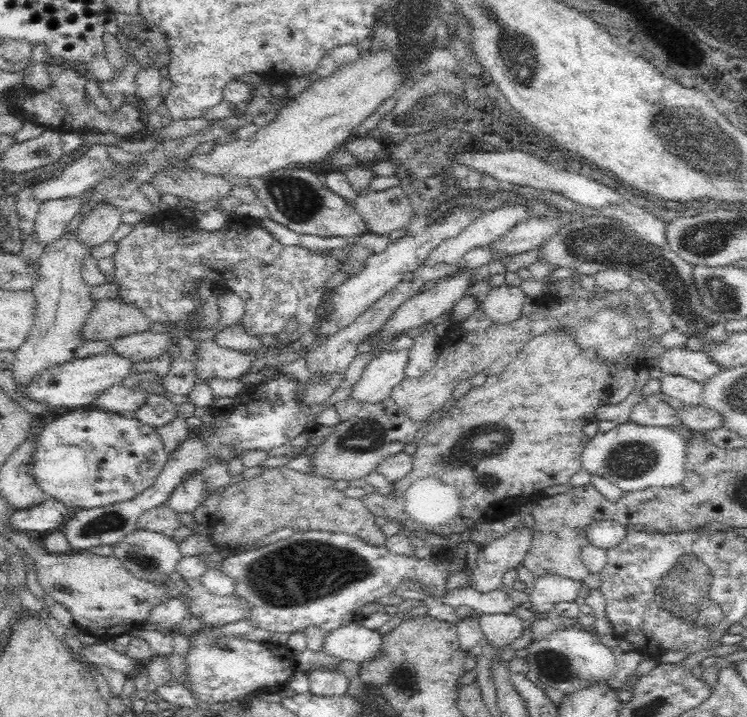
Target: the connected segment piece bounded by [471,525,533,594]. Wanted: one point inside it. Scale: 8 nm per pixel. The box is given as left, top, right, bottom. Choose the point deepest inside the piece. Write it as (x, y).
(500, 556)

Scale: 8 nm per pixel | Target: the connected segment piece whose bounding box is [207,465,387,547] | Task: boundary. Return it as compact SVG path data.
M287 465L266 469L260 475L230 485L207 524L226 534L218 540L220 545L232 547L252 545L288 526L298 531L344 532L376 546L384 546L387 540L376 523L376 515L366 508L362 499L345 495L328 476L302 473Z

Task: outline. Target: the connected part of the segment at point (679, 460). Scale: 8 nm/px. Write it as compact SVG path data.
M628 419L608 432L599 432L584 446L582 468L594 476L602 476L619 486L623 492L634 492L650 487L668 487L682 484L686 478L686 438L674 427L642 425Z

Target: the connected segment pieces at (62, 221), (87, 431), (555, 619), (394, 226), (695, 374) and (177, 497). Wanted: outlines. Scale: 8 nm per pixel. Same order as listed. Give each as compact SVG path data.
M78 196L44 200L36 218L36 240L48 245L60 239L64 234L65 226L74 220L74 217L85 206L83 198Z
M93 407L63 411L63 415L42 428L36 439L38 444L32 458L32 473L38 485L49 497L75 510L124 502L139 495L152 486L169 455L160 435L150 425L142 424L133 415Z
M530 602L524 604L516 604L515 606L522 606L524 609L532 611L534 613L534 620L526 625L528 632L528 640L531 642L538 642L542 640L544 636L548 636L550 632L556 632L556 630L566 630L570 628L571 624L576 623L575 619L568 619L560 614L557 614L555 610L552 612L539 612Z
M400 185L390 186L385 190L360 195L356 200L355 210L367 223L370 232L386 235L410 224L414 213L411 201Z
M685 347L666 350L663 357L653 367L660 368L664 374L683 376L701 385L714 378L718 372L725 370L708 353L686 350Z
M196 472L172 492L165 505L178 514L192 514L202 504L204 490L203 474Z

